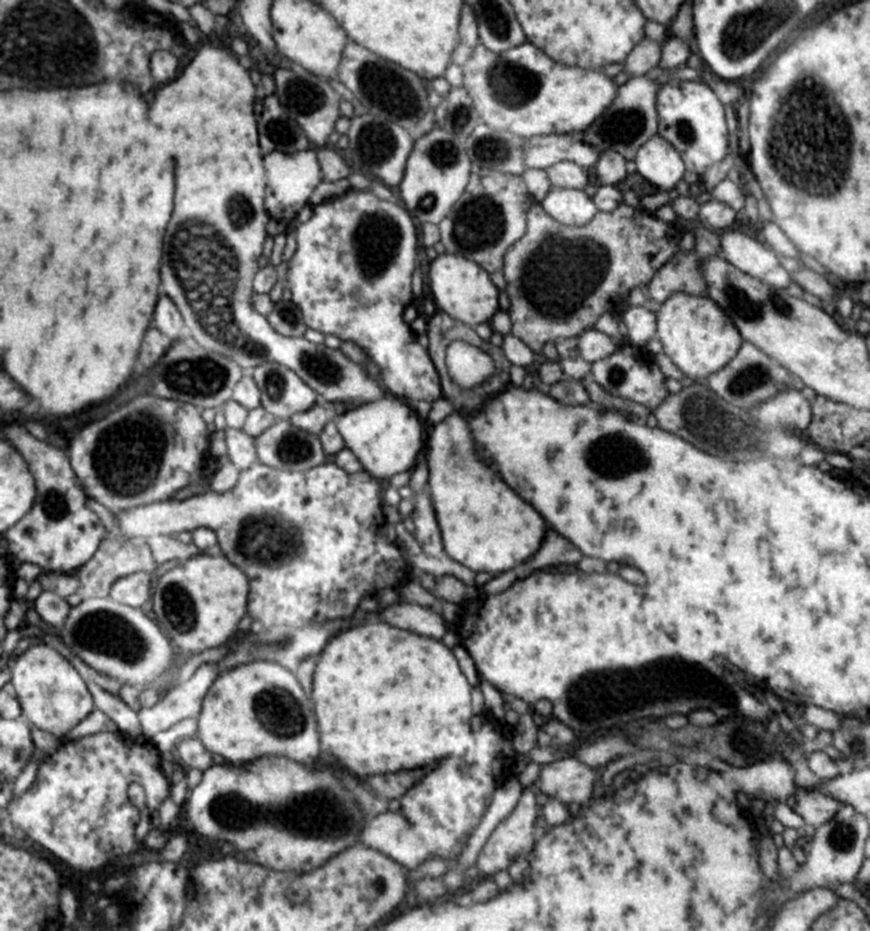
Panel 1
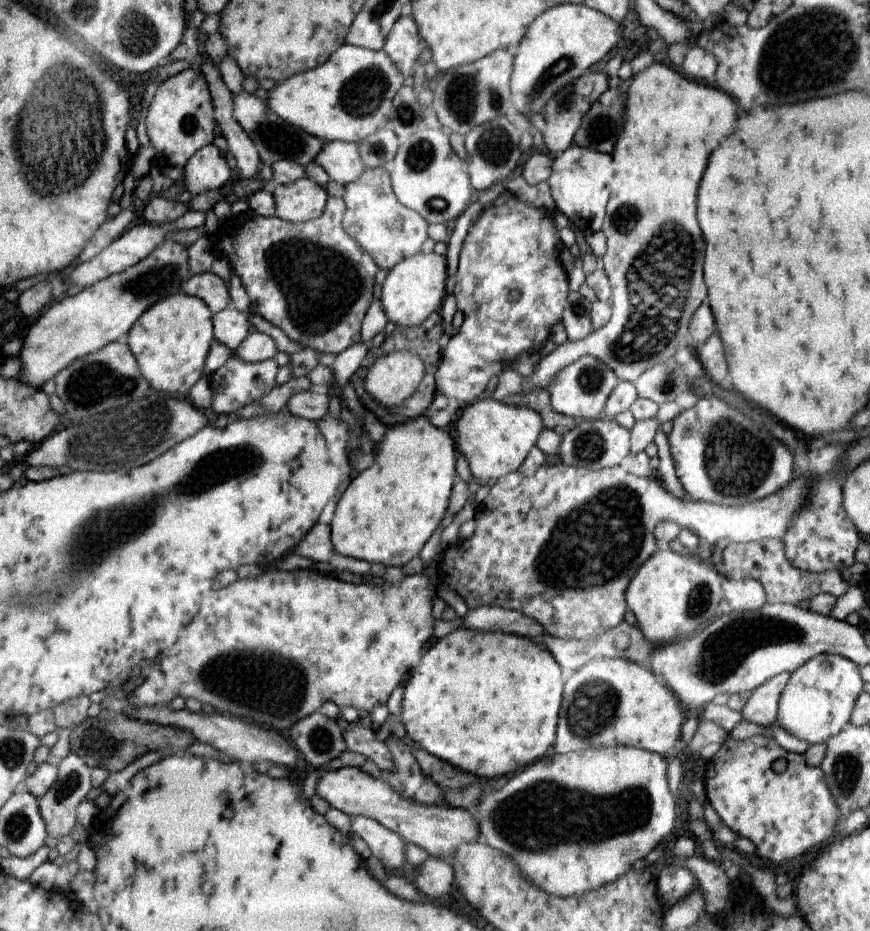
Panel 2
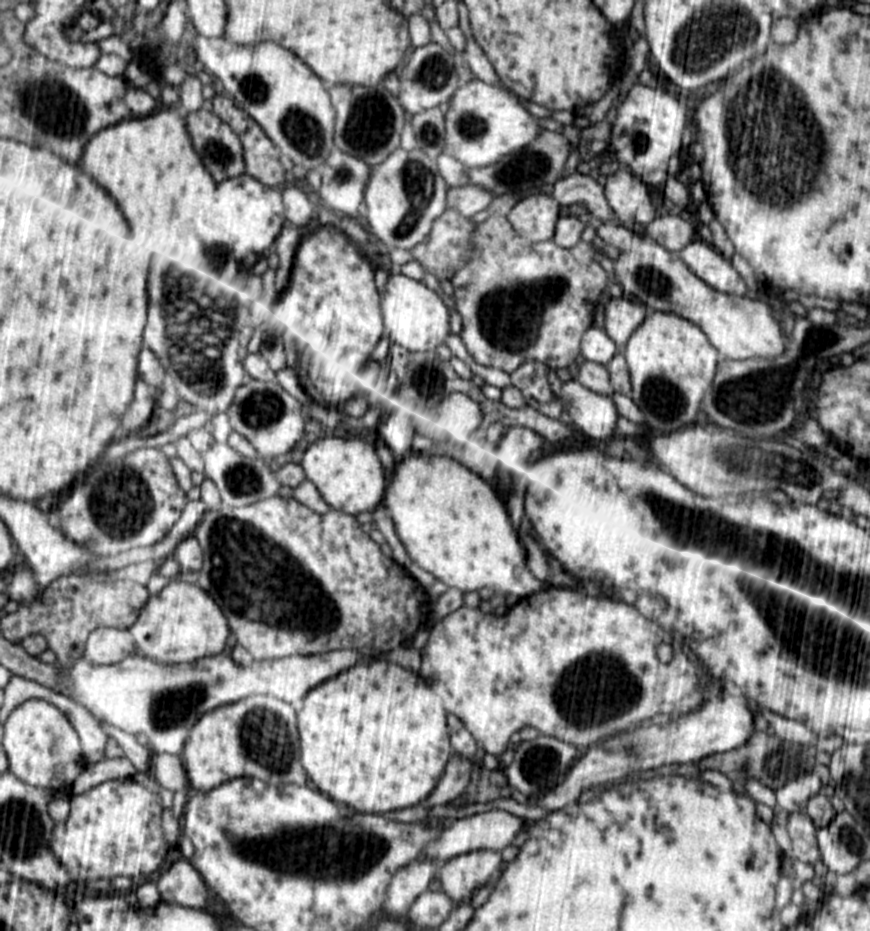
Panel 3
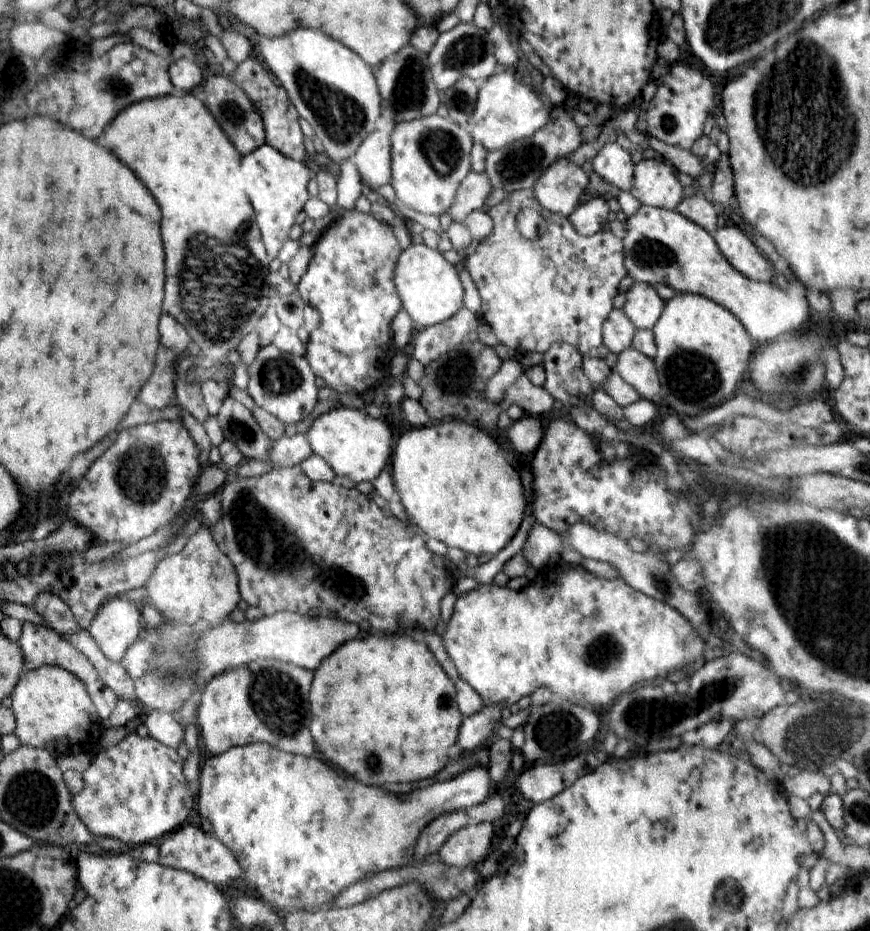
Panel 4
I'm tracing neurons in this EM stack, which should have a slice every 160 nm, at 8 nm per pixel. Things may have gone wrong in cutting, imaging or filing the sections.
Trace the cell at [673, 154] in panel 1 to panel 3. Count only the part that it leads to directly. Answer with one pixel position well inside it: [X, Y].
[632, 208]

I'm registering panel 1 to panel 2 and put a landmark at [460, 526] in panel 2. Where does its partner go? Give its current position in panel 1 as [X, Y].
[409, 526]

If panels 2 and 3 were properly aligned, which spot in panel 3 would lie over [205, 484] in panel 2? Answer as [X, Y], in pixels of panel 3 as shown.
[639, 504]

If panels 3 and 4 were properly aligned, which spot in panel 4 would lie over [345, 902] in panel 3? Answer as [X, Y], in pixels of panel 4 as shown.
[350, 869]

